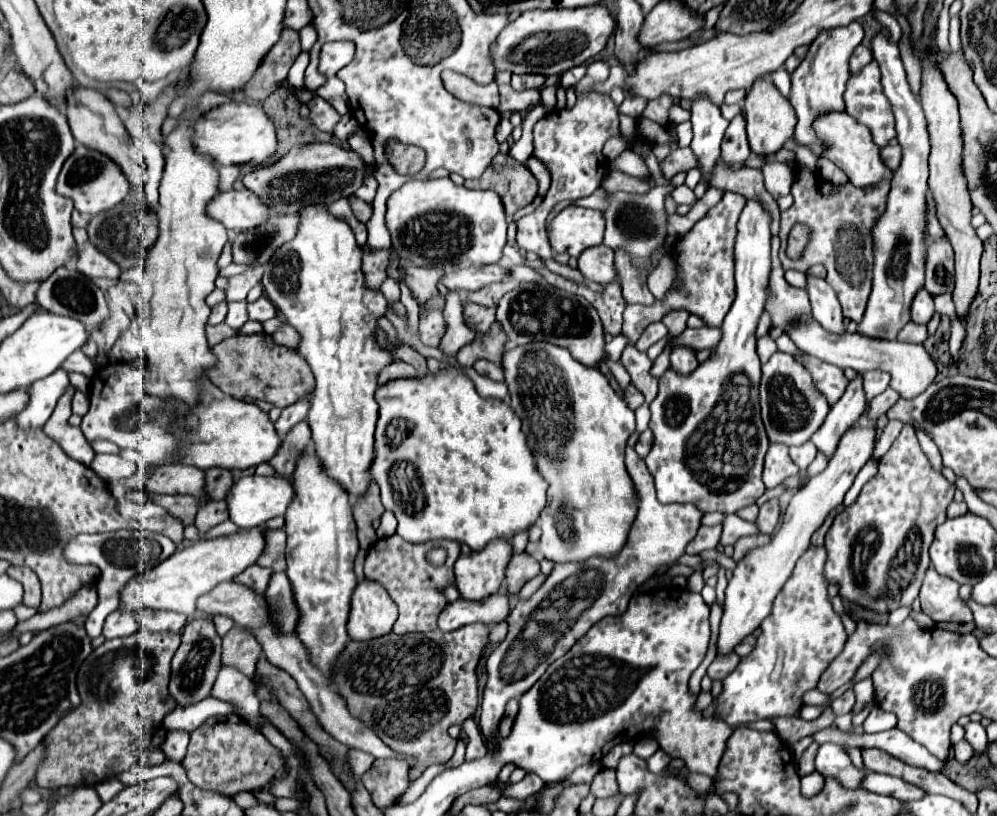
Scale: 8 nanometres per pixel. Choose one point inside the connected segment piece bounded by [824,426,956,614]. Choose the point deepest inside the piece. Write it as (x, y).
(877, 548)

